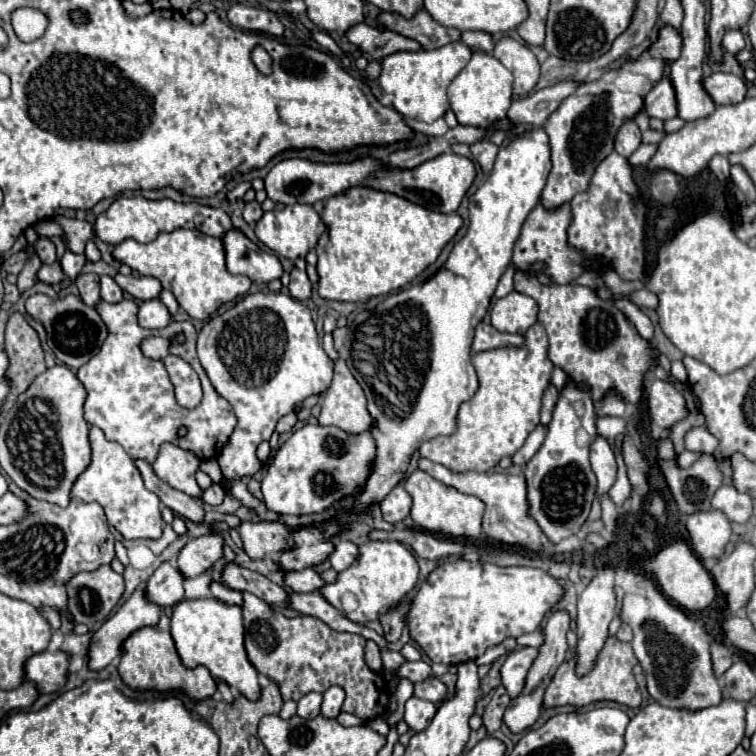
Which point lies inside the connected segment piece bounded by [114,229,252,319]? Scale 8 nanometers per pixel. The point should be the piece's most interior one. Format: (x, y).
(191, 265)

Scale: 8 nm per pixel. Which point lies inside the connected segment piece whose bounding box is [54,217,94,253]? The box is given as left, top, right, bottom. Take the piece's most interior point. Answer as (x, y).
(78, 233)

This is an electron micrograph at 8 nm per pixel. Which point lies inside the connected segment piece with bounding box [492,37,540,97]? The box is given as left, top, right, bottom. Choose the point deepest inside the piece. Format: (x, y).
(522, 63)

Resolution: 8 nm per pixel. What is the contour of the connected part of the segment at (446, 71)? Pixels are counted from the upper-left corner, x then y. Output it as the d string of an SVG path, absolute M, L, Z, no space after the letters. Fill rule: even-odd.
M460 41L444 45L434 51L392 53L382 59L382 73L378 81L382 91L392 95L392 105L398 113L416 121L434 123L438 117L442 117L448 111L450 105L446 99L446 89L452 83L452 79L466 67L470 57L472 49Z

